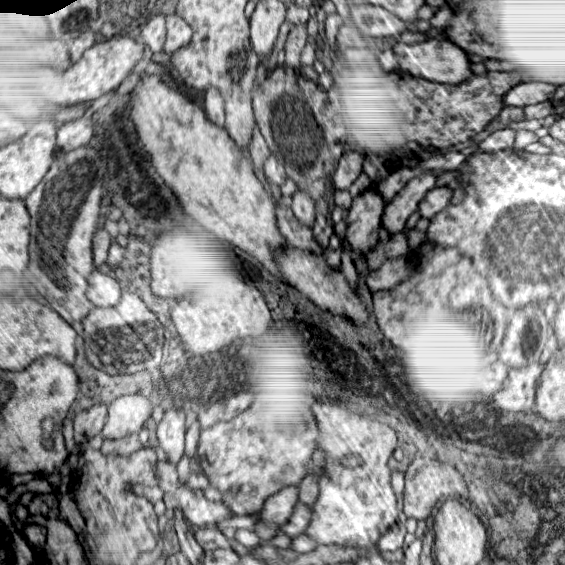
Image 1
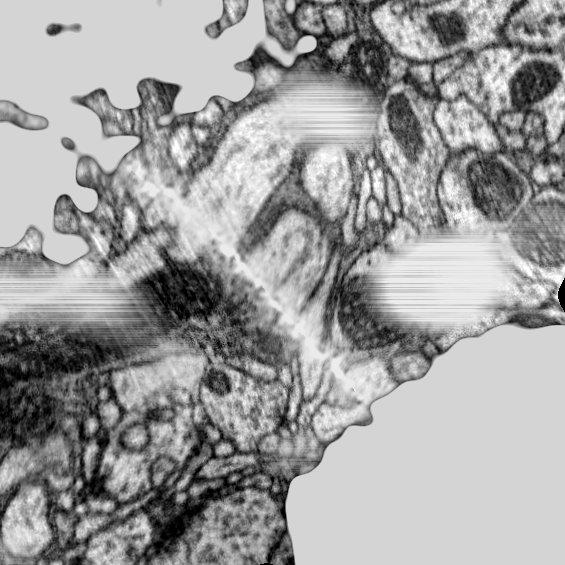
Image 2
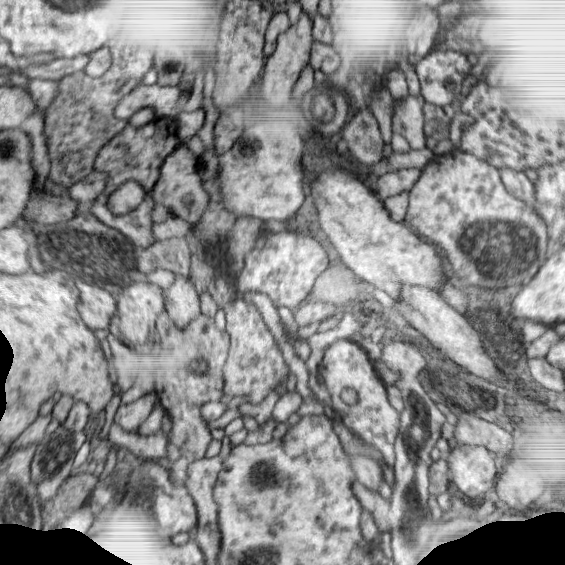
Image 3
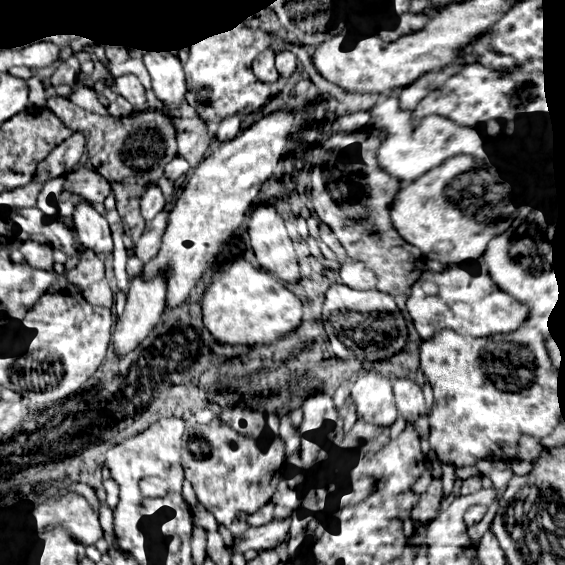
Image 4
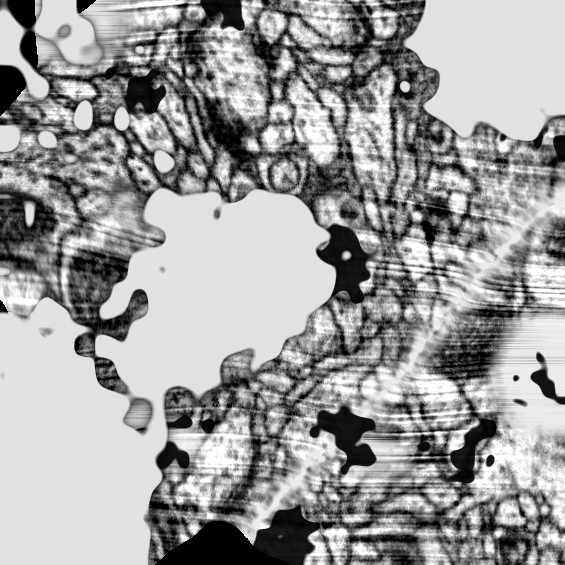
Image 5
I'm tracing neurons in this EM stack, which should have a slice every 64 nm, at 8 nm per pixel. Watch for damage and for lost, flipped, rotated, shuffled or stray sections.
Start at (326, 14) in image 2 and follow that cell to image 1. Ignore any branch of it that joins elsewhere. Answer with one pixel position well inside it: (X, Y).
(154, 31)

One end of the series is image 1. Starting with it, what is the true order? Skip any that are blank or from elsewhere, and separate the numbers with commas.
1, 4, 2, 5, 3

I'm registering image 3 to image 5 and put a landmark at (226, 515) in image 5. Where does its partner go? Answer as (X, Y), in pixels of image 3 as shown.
(353, 434)

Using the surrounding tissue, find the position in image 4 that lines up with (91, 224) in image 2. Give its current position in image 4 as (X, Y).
(93, 304)

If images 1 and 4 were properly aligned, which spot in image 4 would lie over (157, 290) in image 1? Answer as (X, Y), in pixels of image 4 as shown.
(306, 282)

